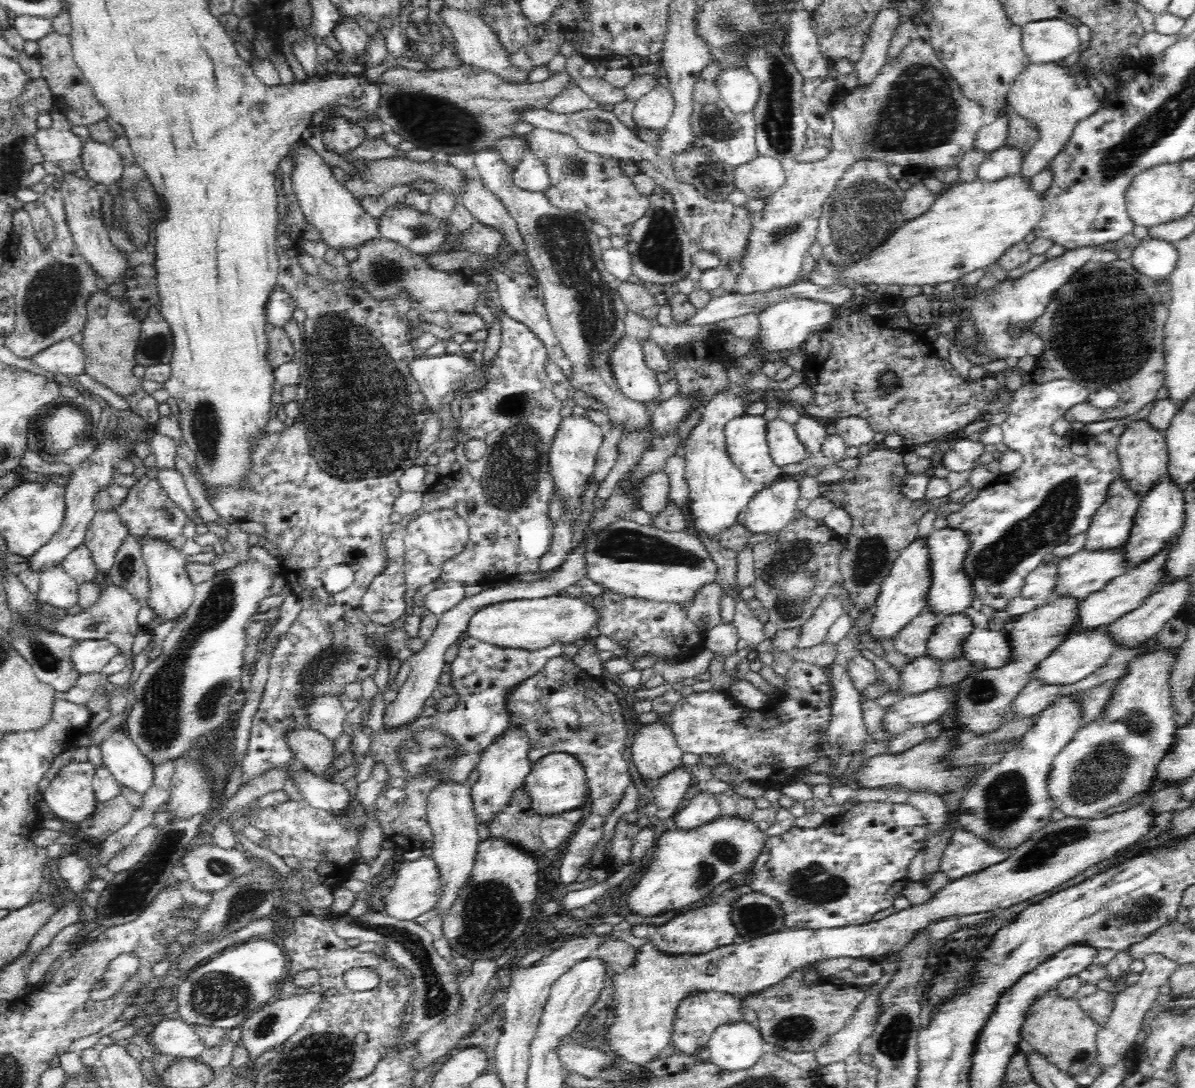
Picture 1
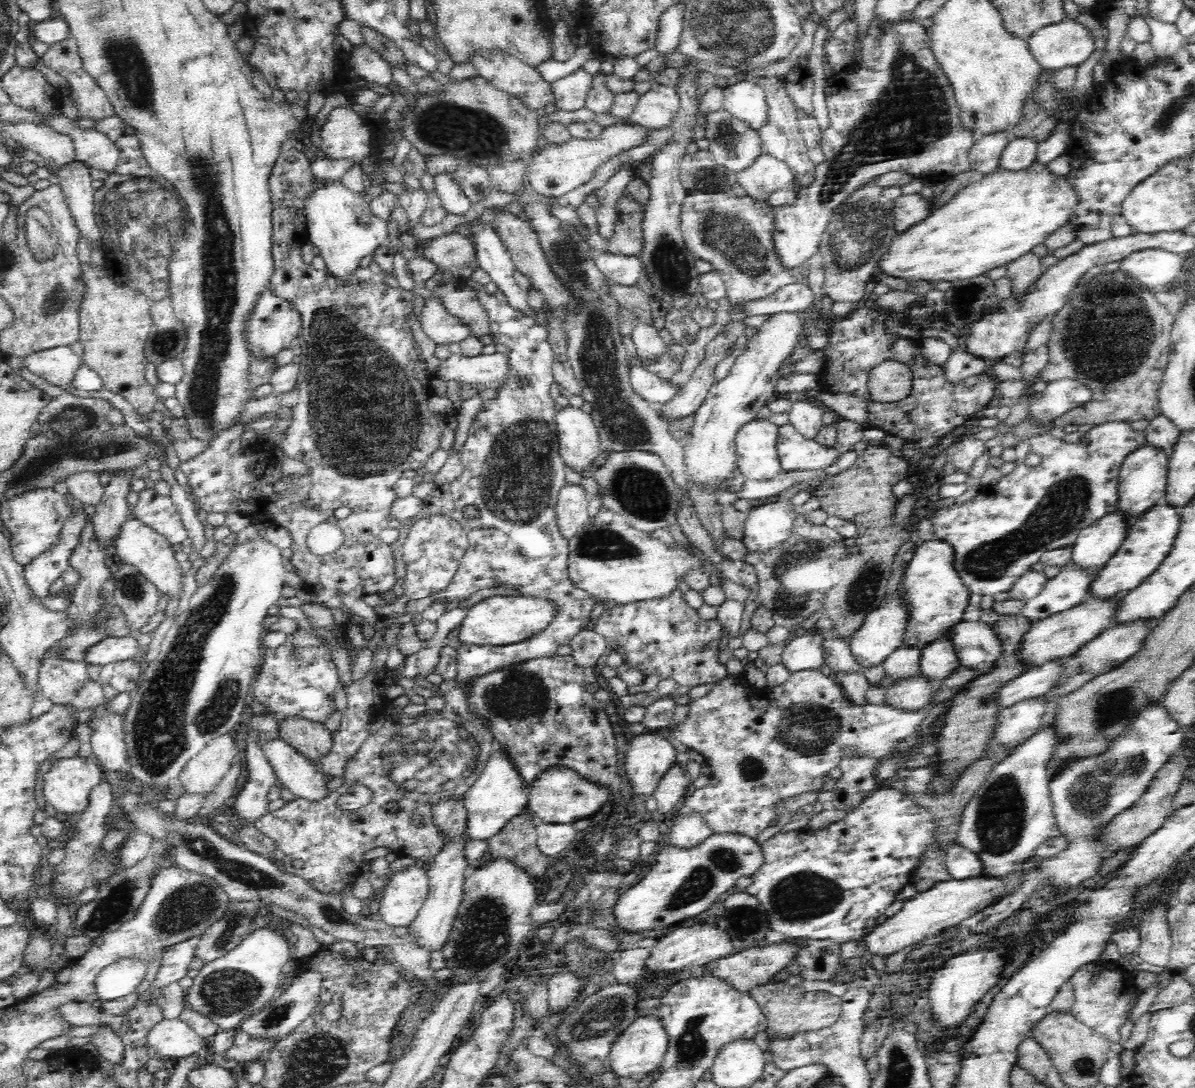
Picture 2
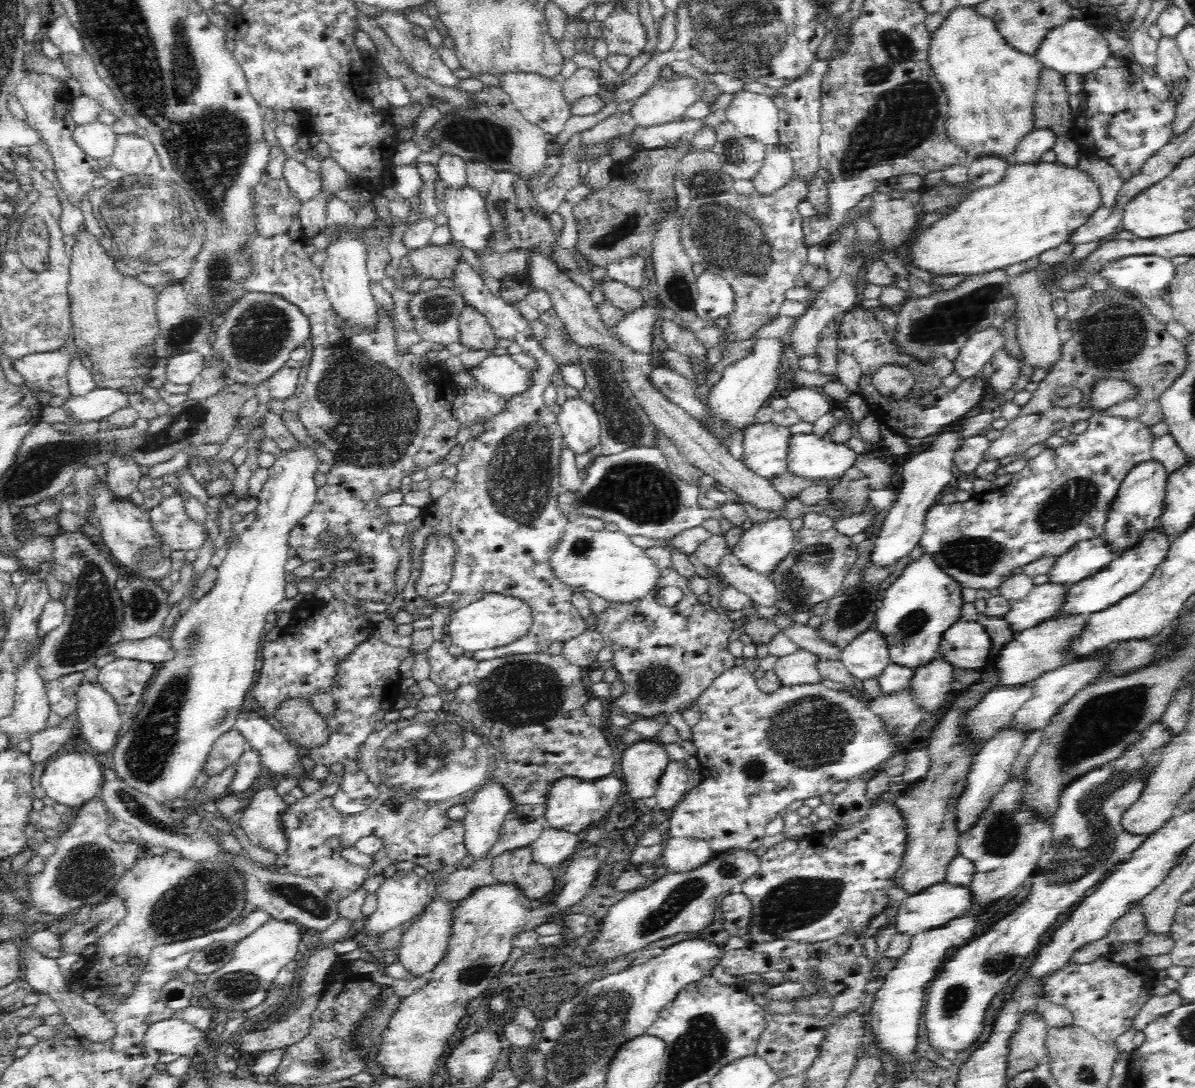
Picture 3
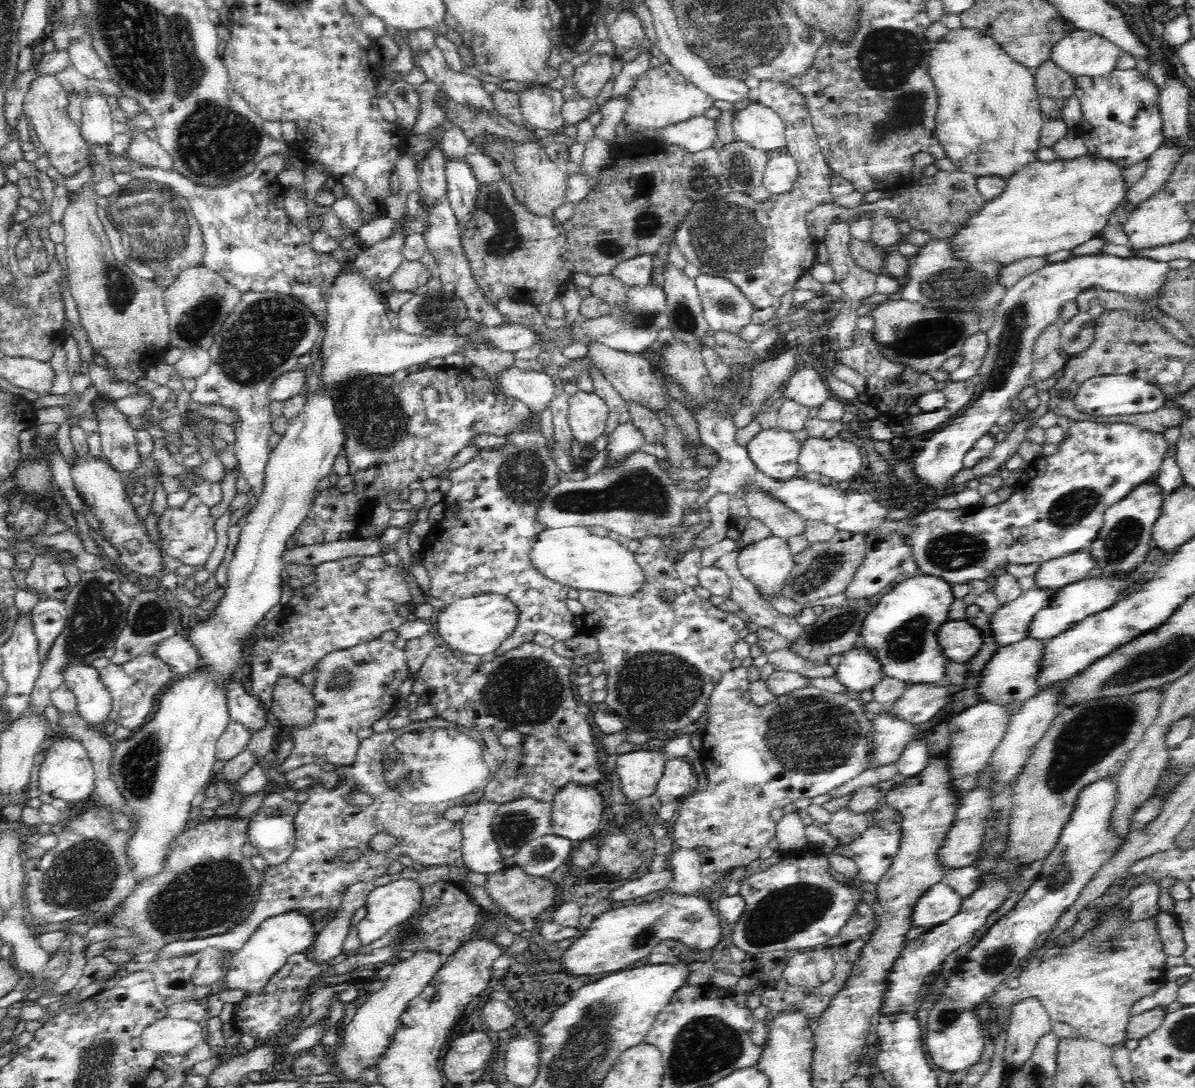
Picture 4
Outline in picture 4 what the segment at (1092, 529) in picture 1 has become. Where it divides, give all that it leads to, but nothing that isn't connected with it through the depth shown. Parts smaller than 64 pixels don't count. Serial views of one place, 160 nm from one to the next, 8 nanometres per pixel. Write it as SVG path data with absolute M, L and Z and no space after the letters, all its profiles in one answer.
M1086 548L1042 562L1034 574L1034 584L1036 589L1055 593L1072 582L1097 577L1100 577L1100 572Z

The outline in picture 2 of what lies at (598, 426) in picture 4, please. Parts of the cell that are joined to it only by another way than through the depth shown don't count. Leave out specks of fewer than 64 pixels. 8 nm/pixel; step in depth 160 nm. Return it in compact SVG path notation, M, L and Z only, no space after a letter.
M566 405L555 414L560 455L566 466L576 472L588 474L601 454L599 432L591 414Z

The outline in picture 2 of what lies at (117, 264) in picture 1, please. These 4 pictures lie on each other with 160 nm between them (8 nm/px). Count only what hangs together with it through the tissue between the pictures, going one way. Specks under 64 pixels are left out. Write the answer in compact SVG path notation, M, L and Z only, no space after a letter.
M70 160L58 169L59 185L63 190L66 204L77 227L87 242L102 243L103 234L96 226L95 190L92 188L91 167L79 160Z

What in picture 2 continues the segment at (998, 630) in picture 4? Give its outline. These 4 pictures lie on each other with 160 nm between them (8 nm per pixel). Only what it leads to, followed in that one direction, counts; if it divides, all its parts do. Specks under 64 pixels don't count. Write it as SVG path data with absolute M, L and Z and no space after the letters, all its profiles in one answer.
M1070 564L1064 566L1056 577L1048 579L1035 598L1025 602L1019 616L1034 623L1079 606L1088 596L1094 573Z

